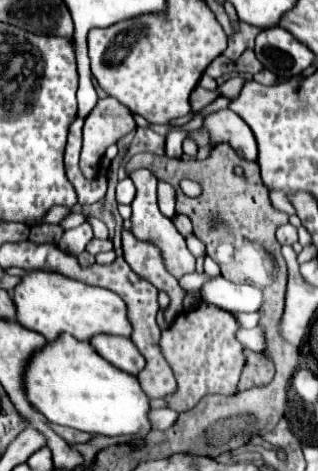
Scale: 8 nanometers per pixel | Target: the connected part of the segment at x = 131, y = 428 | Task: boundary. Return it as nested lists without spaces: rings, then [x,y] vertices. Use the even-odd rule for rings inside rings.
[[[61,334],[59,342],[47,342],[47,346],[43,346],[39,354],[35,354],[35,362],[27,364],[23,380],[25,380],[27,400],[31,402],[31,406],[35,406],[35,410],[39,410],[39,414],[43,414],[53,424],[105,436],[123,436],[123,434],[145,436],[151,430],[147,420],[149,398],[141,390],[139,380],[111,366],[93,350],[89,342],[79,342],[77,338],[71,338],[71,334]]]

